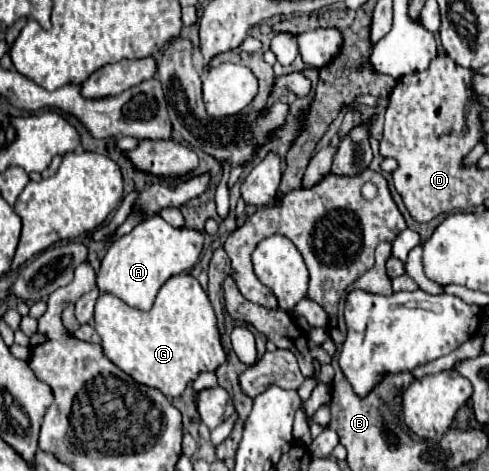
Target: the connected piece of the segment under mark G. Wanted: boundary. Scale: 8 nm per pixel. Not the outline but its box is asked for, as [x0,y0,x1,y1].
[93,274,225,398]

